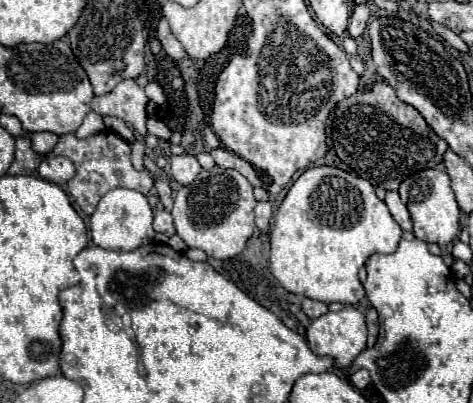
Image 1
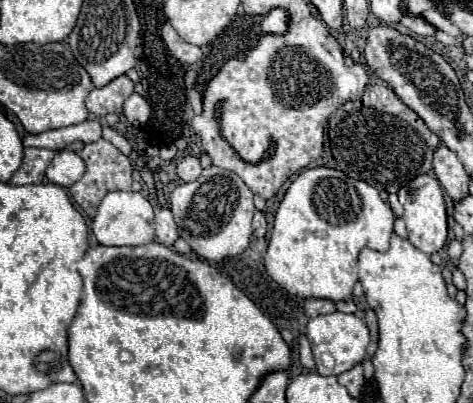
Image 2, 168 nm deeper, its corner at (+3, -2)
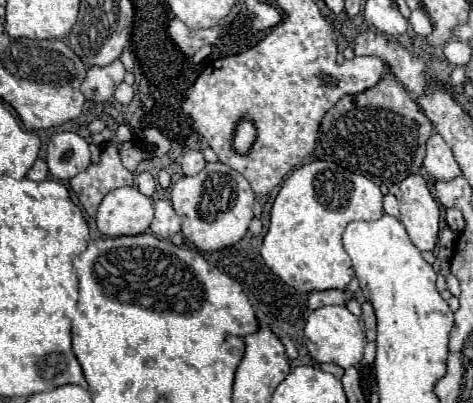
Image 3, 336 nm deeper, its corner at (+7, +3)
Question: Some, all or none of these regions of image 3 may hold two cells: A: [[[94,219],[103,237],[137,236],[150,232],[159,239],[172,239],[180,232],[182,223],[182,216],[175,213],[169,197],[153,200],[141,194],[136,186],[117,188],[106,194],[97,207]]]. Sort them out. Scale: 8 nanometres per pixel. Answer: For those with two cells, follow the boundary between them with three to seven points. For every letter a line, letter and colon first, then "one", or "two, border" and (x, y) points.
A: two, border (153, 200), (153, 216), (149, 224), (149, 231)

